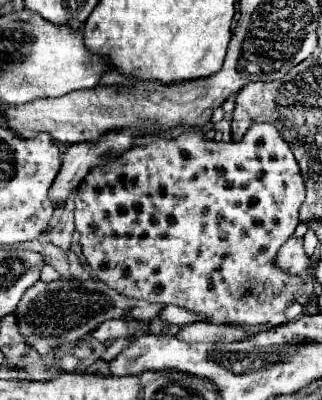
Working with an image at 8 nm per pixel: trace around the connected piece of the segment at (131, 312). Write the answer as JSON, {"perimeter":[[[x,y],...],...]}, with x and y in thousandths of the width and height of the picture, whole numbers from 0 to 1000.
{"perimeter":[[[304,695],[286,700],[180,700],[180,705],[112,705],[99,720],[81,725],[56,760],[56,810],[62,830],[81,840],[81,855],[106,865],[137,900],[161,885],[161,870],[211,865],[261,845],[286,830],[304,810],[348,800],[348,795],[422,795],[466,805],[491,790],[509,765],[460,760],[447,750],[379,745],[360,725],[317,710]]]}

